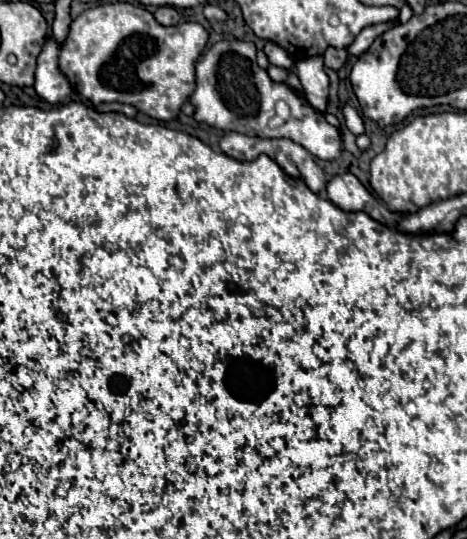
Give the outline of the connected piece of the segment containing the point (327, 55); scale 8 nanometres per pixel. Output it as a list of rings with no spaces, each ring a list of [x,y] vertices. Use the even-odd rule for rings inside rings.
[[[328,47],[324,51],[324,65],[330,67],[330,69],[340,69],[344,65],[348,57],[348,51],[346,49],[336,49],[336,47]]]

